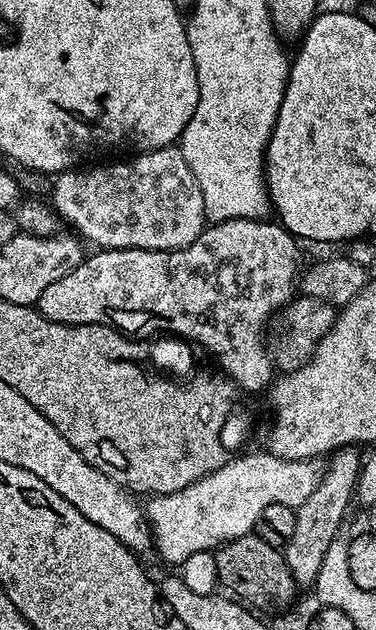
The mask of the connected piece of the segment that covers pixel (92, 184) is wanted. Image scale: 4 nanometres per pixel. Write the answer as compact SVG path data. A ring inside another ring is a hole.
M179 147L159 148L153 152L142 152L133 155L131 158L121 160L124 160L121 164L104 164L101 168L88 168L92 166L84 166L79 170L69 170L59 173L52 181L52 191L50 193L50 204L56 215L60 217L67 227L69 224L70 227L77 228L81 232L79 235L85 241L88 239L90 243L96 244L92 246L100 250L107 250L109 248L145 248L146 250L154 250L155 252L172 252L176 248L189 248L203 234L206 227L206 217L204 214L204 203L202 202L202 190L198 186L198 182L194 178L194 174L190 170L190 166L186 162L184 155L180 152Z

